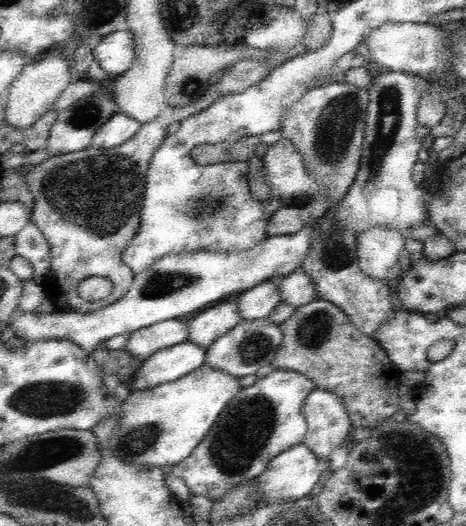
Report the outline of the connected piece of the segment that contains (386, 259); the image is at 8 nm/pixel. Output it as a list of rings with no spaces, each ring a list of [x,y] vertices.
[[[373,225],[356,236],[360,269],[369,277],[387,281],[387,272],[398,262],[406,240],[401,229]]]

